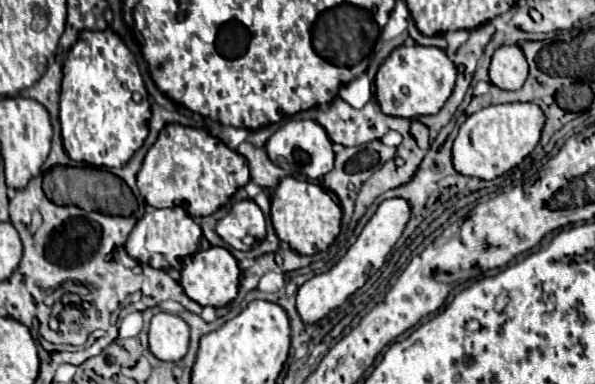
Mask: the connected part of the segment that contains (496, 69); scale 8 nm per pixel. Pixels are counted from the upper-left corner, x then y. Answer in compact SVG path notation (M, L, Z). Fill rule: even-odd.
M503 45L491 57L491 81L507 91L521 89L527 79L527 59L519 45Z

